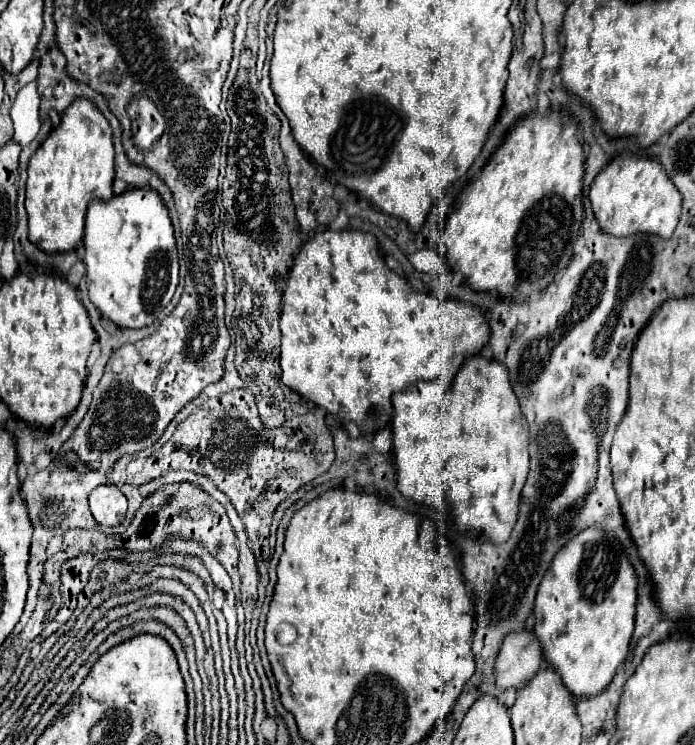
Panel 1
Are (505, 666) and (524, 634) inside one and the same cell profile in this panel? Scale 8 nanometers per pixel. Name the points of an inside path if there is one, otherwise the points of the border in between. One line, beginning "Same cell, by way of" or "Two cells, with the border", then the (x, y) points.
Same cell, by way of (516, 650)

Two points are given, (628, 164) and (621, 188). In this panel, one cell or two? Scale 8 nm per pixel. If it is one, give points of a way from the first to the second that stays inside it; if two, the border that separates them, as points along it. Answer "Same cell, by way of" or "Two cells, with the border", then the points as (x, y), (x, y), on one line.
Same cell, by way of (623, 176)

